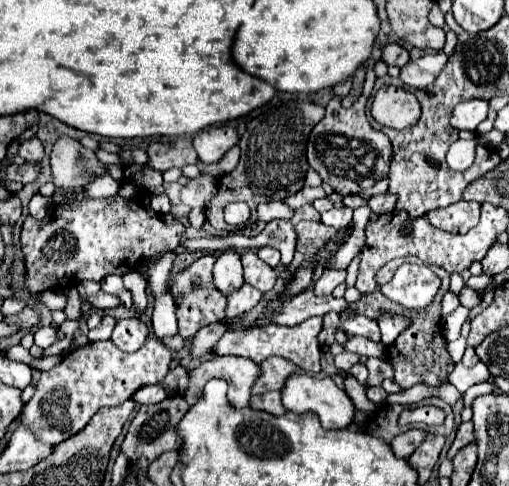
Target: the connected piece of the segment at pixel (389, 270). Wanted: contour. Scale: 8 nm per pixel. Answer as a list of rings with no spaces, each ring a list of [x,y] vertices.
[[[407,256],[407,257],[397,258],[397,259],[390,261],[389,263],[385,264],[377,272],[377,275],[376,275],[377,284],[380,287],[381,285],[385,284],[386,282],[389,282],[392,279],[392,277],[395,273],[395,270],[400,265],[402,265],[404,263],[411,263],[411,264],[418,264],[419,265],[420,262],[422,262],[422,261],[415,256]]]

